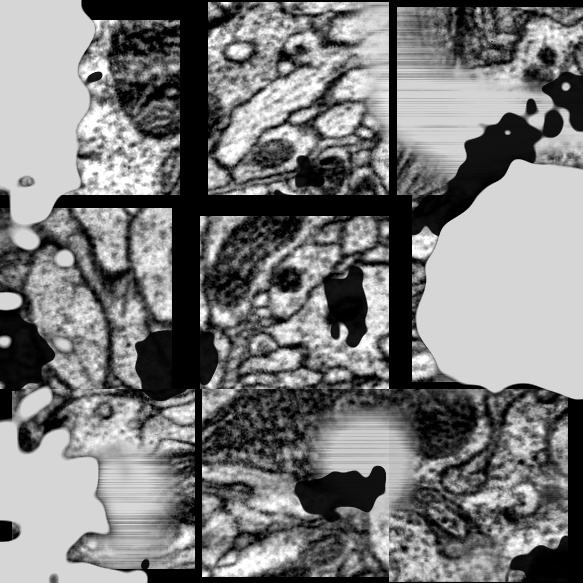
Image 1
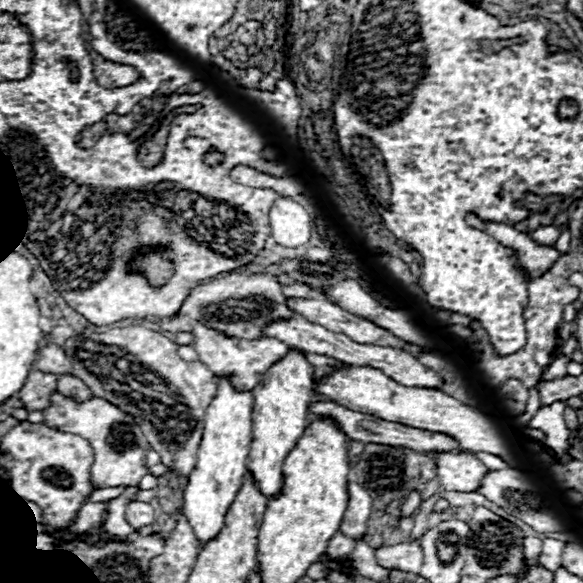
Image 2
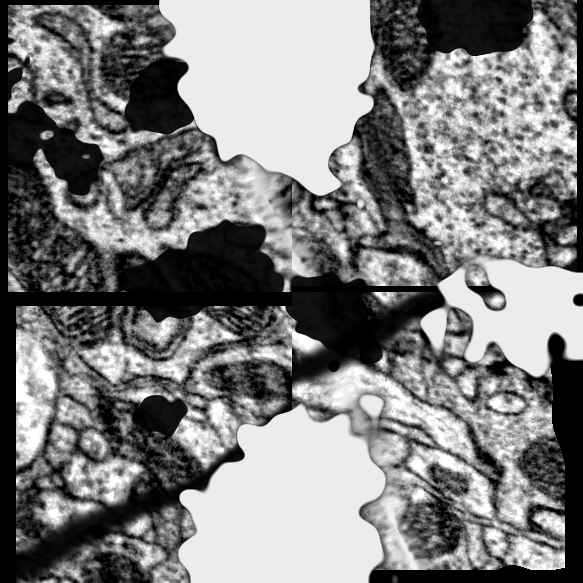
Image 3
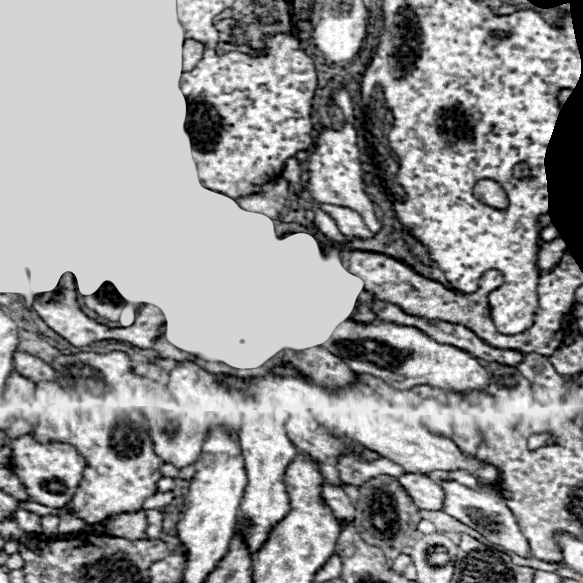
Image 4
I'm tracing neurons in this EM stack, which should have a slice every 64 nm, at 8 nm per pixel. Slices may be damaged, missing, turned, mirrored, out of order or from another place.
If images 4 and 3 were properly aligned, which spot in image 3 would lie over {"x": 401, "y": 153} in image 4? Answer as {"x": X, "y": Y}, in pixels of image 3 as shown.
{"x": 409, "y": 153}

